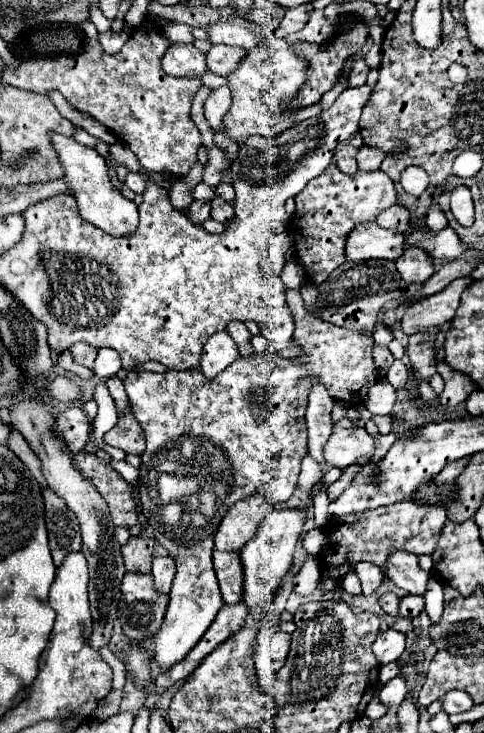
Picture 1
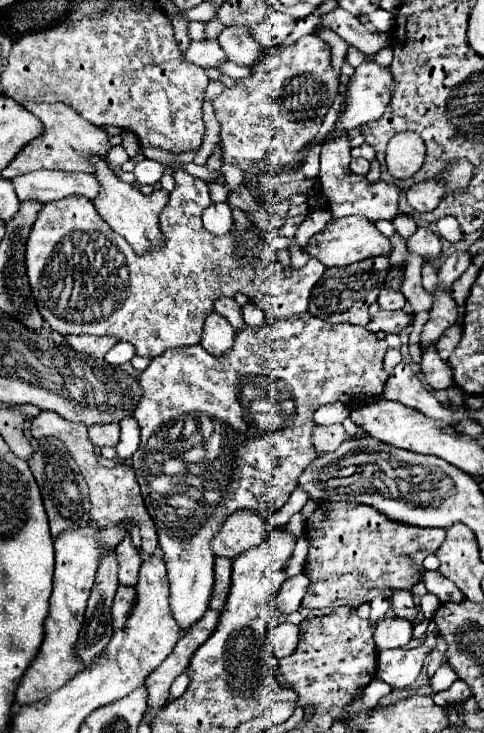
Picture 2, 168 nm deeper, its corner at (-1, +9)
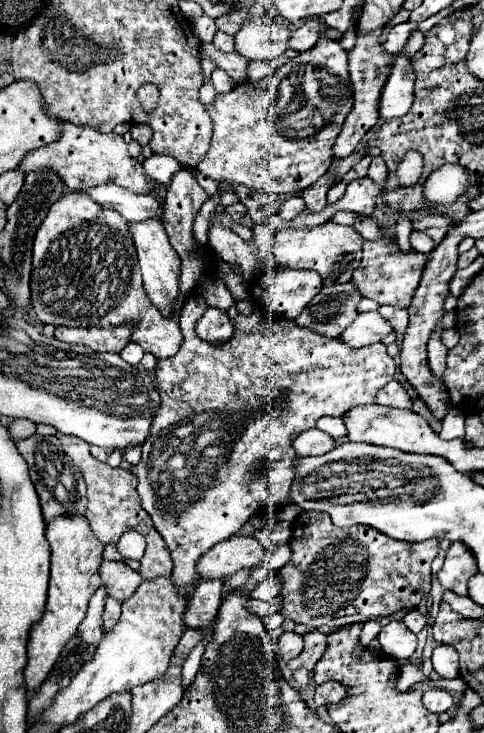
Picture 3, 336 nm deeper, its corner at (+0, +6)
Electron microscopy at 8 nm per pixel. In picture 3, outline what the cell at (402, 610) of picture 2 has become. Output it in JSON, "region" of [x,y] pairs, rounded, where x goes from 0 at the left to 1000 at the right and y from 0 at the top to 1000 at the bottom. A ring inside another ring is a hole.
{"region":[[[853,831],[853,834],[845,834],[845,836],[833,842],[833,850],[837,850],[853,864],[866,864],[866,861],[882,853],[882,844],[878,844],[874,836],[866,836],[862,831]]]}

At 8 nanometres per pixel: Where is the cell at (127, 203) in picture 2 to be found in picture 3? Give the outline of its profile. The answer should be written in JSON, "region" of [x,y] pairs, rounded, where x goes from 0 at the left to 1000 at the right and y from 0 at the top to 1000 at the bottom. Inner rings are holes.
{"region":[[[304,299],[291,304],[267,304],[267,315],[279,329],[283,340],[283,353],[291,362],[295,372],[295,392],[304,397],[304,405],[312,413],[333,422],[341,432],[357,432],[362,424],[362,411],[370,405],[370,372],[374,372],[374,353],[366,351],[366,342],[353,337],[345,326],[345,315],[329,299]]]}

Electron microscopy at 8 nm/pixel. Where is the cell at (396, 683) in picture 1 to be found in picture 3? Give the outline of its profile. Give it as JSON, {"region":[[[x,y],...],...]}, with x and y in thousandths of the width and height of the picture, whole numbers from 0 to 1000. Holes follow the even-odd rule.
{"region":[[[911,880],[895,888],[895,913],[915,924],[915,926],[940,926],[948,924],[948,899],[936,883]]]}

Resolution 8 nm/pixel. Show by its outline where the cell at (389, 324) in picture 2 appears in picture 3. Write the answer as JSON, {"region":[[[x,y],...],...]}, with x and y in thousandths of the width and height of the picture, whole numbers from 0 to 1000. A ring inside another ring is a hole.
{"region":[[[746,427],[738,435],[700,457],[721,473],[742,476],[754,471],[771,471],[808,454],[804,441],[783,427]]]}

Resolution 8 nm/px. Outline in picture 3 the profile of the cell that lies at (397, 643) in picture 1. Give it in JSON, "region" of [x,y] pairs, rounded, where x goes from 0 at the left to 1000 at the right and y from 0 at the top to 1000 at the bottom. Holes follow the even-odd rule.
{"region":[[[808,844],[783,864],[783,880],[787,885],[816,899],[845,899],[857,885],[862,885],[862,866],[849,864],[833,847],[816,847]]]}

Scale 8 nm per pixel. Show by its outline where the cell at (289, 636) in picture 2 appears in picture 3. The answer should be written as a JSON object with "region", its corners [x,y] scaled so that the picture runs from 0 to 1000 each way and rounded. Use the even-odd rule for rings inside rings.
{"region":[[[585,864],[576,872],[576,888],[589,902],[618,896],[618,891],[626,888],[626,869],[614,864]]]}

